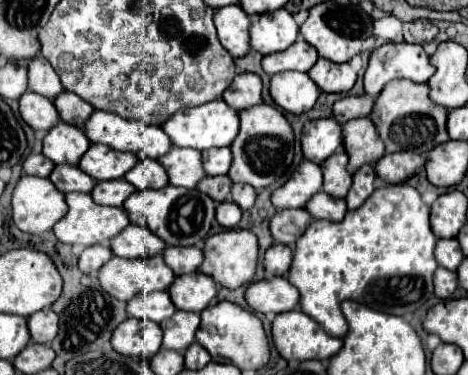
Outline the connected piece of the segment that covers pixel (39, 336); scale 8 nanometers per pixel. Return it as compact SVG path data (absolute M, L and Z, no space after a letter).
M43 309L29 317L27 327L29 327L31 341L49 343L55 339L55 335L59 331L59 317L53 313L53 309Z

